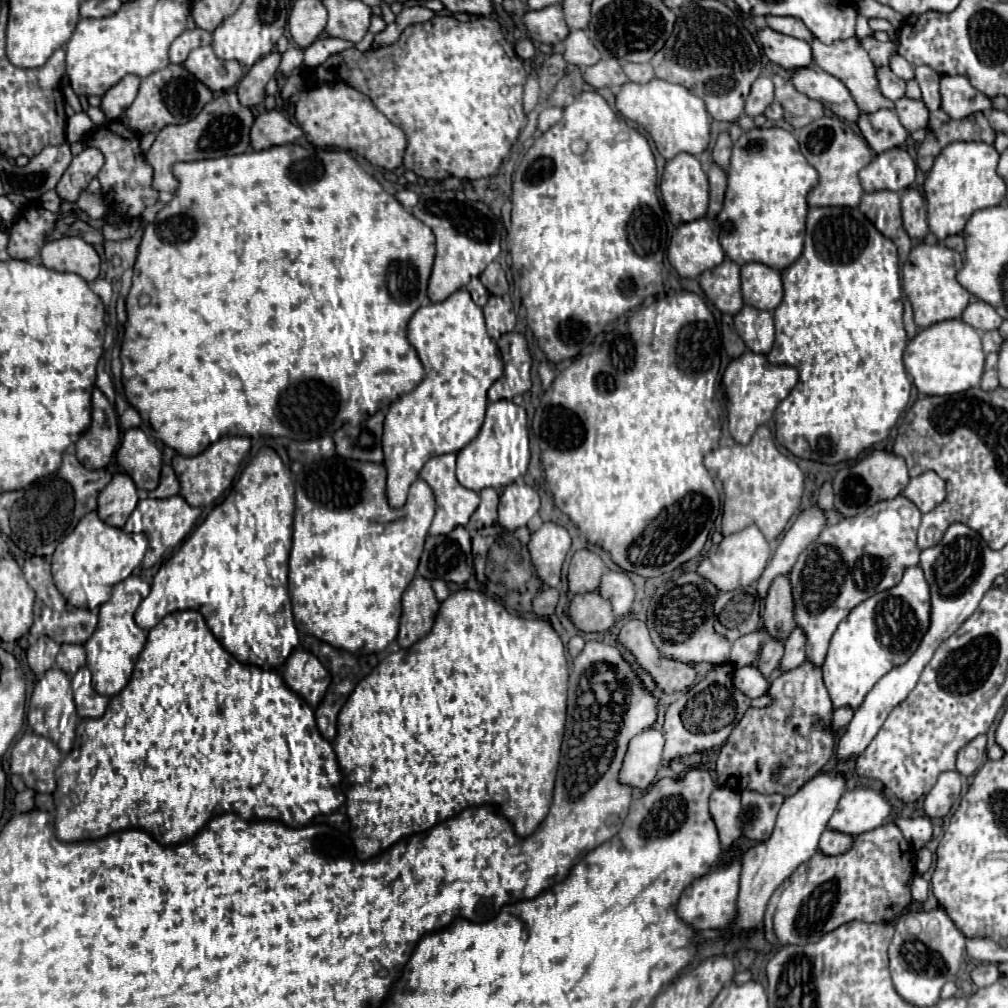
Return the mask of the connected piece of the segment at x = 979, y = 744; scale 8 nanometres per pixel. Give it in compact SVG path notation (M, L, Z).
M979 735L975 737L973 741L969 741L961 751L959 751L959 757L957 757L957 771L965 777L973 775L987 759L987 735Z

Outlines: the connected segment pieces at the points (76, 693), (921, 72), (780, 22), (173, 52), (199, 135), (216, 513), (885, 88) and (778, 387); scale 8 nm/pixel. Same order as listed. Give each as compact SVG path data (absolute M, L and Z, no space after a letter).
M81 667L75 677L71 679L73 685L73 697L75 697L75 705L77 705L77 713L83 719L89 717L101 717L107 709L109 697L99 695L93 685L91 685L91 673L87 667Z
M921 65L915 67L915 79L923 93L923 103L929 111L935 111L941 107L941 95L939 95L939 73L935 73L931 67Z
M767 15L767 25L783 35L791 35L803 41L811 41L813 33L803 25L803 21L799 21L797 17L775 17L775 15Z
M193 29L193 31L183 31L173 43L171 43L171 49L169 49L169 61L171 63L183 63L187 59L187 55L201 47L201 45L209 45L211 43L211 33L203 31L203 29Z
M235 87L227 89L223 95L215 97L195 119L183 125L167 125L157 133L155 143L145 153L147 163L153 167L153 189L159 193L173 193L177 189L177 181L173 179L171 167L177 161L199 161L223 155L239 155L249 149L249 129L253 125L251 109L243 107L237 99Z
M263 447L243 469L239 479L245 479L245 485L237 483L239 489L233 489L185 539L179 551L161 565L153 577L149 597L141 601L135 613L135 623L141 629L151 629L173 611L195 609L205 617L209 629L223 643L223 647L241 663L255 663L261 669L277 669L299 643L287 591L295 489L291 471L271 447Z
M887 65L877 67L877 77L879 77L879 91L883 93L883 97L897 101L899 97L905 95L905 81L893 75L893 71Z
M745 351L741 357L730 362L722 376L722 386L727 397L727 419L729 433L737 443L747 445L755 433L755 429L767 423L775 411L775 407L789 395L799 379L797 369L789 365L773 365L761 353Z

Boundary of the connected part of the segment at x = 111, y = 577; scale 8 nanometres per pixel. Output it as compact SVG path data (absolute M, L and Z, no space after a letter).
M95 511L81 517L79 525L57 545L53 553L53 581L67 603L83 609L97 609L111 599L113 587L127 579L143 561L149 543L143 533L125 533L103 523Z

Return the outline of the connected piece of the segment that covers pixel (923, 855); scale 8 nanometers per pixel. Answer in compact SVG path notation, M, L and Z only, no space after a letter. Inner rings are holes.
M923 847L923 849L917 853L915 869L917 869L917 873L925 873L929 867L931 867L931 851L929 851L927 847Z

